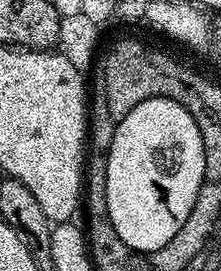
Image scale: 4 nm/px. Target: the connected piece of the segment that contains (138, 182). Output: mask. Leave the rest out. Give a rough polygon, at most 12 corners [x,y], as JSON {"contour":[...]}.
{"contour":[[169,98],[115,123],[106,217],[170,244],[205,181],[202,132]]}

